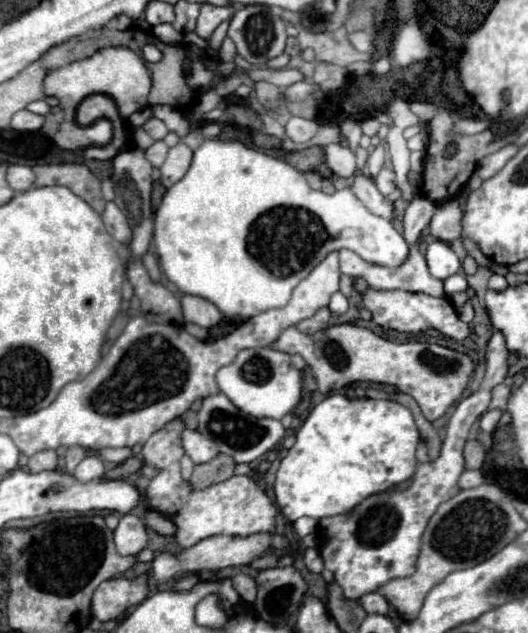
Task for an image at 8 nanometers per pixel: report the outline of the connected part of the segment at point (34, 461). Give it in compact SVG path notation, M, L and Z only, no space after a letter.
M20 451L20 457L18 457L18 465L16 469L24 469L24 471L32 471L32 473L40 473L40 471L54 471L56 469L56 451L40 451L38 455L24 455Z

